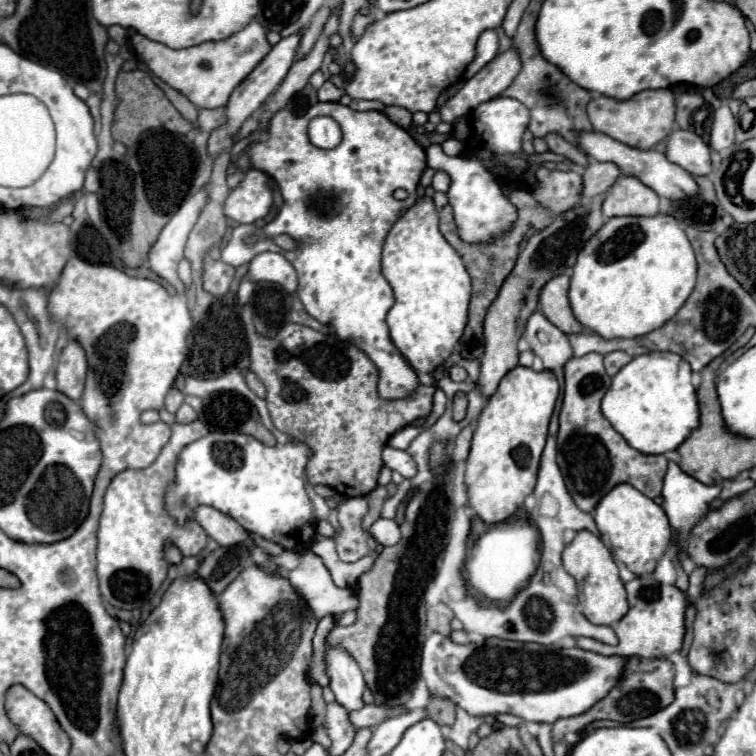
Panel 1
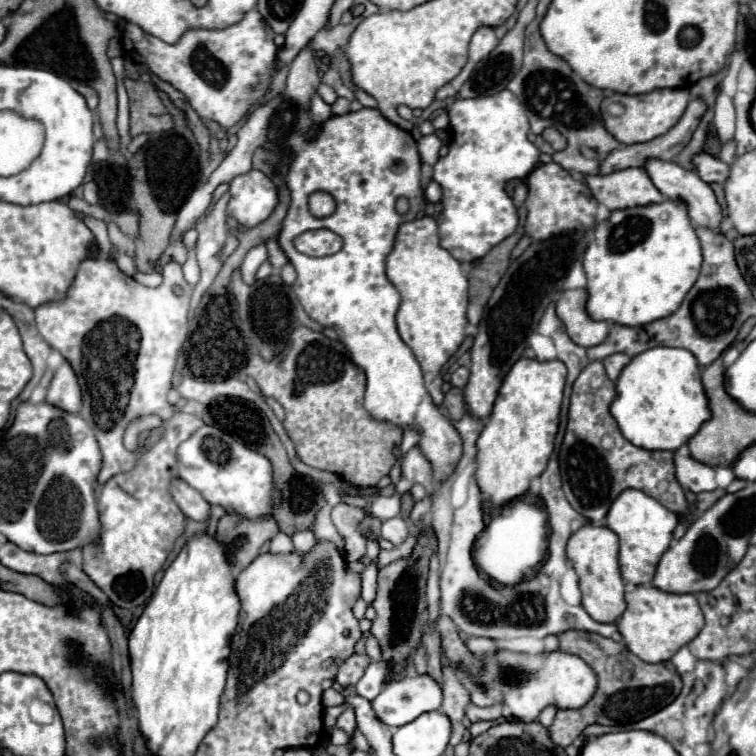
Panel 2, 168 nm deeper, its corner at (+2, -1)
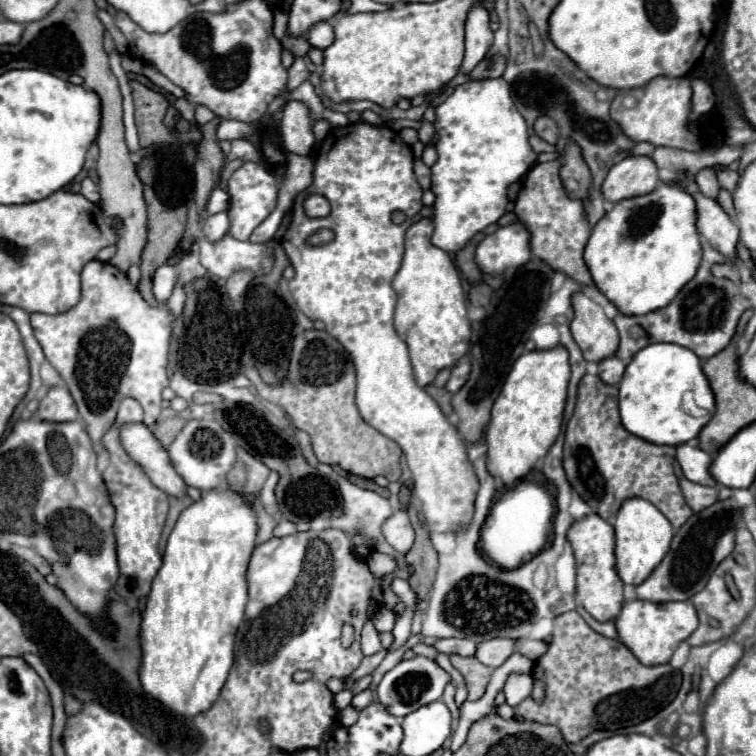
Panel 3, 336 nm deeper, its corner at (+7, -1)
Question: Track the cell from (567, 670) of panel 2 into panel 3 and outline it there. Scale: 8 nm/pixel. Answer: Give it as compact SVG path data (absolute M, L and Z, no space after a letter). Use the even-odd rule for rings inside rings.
M511 673L505 681L505 697L507 697L507 705L511 705L513 709L531 695L533 689L533 675L521 675L521 673Z

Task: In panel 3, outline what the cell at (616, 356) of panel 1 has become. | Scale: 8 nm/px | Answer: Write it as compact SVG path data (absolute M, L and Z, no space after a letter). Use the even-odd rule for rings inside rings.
M615 355L599 361L599 377L609 385L617 385L623 377L623 371L625 371L625 361L621 361Z

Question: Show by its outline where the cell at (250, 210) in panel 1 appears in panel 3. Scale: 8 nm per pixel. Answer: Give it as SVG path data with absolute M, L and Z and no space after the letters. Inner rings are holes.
M243 163L231 177L229 177L229 235L237 239L249 239L253 229L263 223L277 205L277 179L261 165L261 163Z

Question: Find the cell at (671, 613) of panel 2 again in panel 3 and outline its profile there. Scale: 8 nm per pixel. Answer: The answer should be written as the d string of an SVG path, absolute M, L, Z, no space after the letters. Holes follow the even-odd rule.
M643 599L627 601L615 619L619 641L643 663L661 665L667 663L681 641L685 641L697 629L697 611L689 601L653 603Z

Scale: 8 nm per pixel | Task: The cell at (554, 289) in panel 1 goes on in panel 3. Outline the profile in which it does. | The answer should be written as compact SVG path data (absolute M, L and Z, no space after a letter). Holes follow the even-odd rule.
M577 291L571 297L573 321L571 335L583 349L587 361L601 361L617 351L619 335L613 321L603 313L601 305Z

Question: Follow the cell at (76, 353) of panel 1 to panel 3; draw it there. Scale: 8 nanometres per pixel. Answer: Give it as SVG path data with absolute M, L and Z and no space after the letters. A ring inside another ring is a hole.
M55 385L49 389L49 393L39 403L39 409L35 413L39 419L45 421L75 421L77 419L77 407L73 397L69 395L69 389L65 385Z

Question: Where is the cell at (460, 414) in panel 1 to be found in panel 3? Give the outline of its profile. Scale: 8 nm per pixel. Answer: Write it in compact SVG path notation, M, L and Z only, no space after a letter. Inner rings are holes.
M427 385L425 391L437 401L437 405L441 407L441 411L443 411L445 415L451 415L451 413L453 413L453 407L451 407L451 393L449 393L447 389L439 389L439 387L435 387L435 385Z

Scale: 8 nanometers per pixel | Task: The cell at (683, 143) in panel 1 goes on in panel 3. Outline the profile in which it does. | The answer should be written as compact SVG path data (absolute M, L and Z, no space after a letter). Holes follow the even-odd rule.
M721 169L717 171L717 181L723 189L727 191L733 191L733 187L737 185L737 179L739 179L739 173L737 171L731 171L731 169Z

